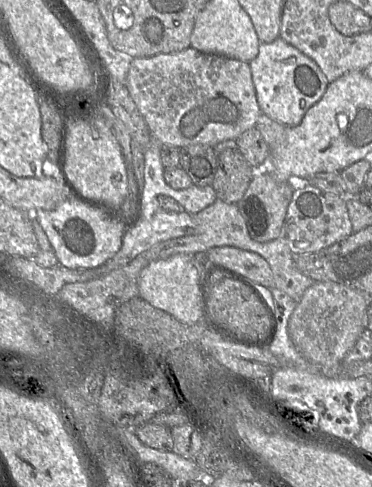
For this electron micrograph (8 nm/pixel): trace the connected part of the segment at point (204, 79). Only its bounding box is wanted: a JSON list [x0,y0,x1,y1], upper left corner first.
[126,47,261,148]

